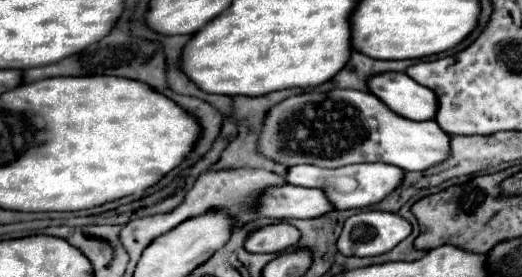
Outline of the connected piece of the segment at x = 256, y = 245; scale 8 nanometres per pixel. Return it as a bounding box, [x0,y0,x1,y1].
[245,222,299,252]

